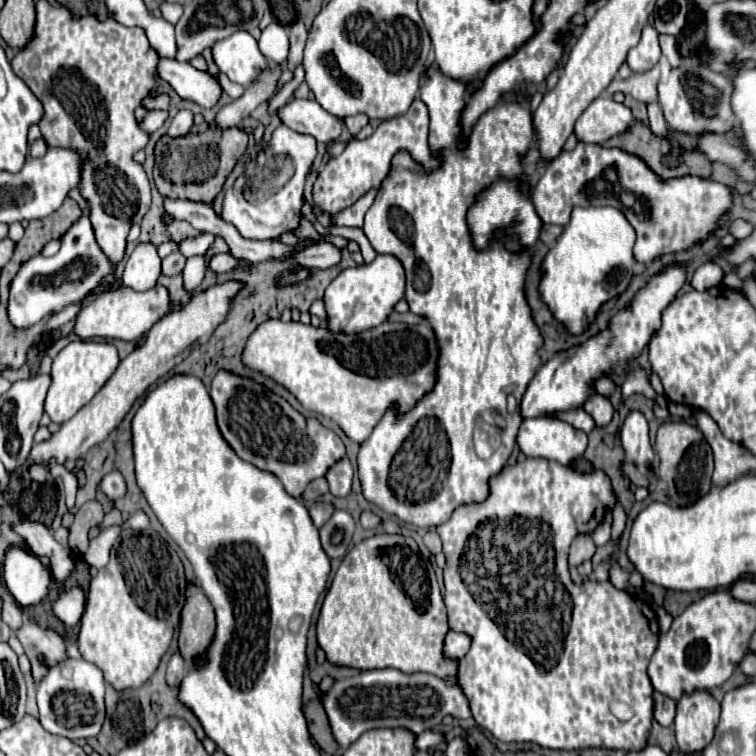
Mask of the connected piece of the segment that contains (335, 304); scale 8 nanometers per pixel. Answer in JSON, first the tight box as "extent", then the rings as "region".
{"extent":[325,256,405,332],"region":[[[377,256],[371,264],[343,270],[325,290],[329,330],[359,332],[379,326],[405,294],[405,270],[395,256]]]}

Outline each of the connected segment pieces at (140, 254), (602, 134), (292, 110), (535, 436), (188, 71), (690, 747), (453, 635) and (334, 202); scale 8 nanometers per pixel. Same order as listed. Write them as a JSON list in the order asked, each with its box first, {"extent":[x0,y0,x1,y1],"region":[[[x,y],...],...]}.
[{"extent":[123,242,161,290],"region":[[[153,242],[137,244],[131,252],[125,270],[123,270],[123,284],[133,290],[149,290],[157,284],[161,276],[161,258],[157,254],[157,246]]]},{"extent":[575,96,633,142],"region":[[[611,96],[595,98],[575,124],[579,142],[607,142],[607,138],[621,134],[633,122],[631,110]]]},{"extent":[279,100,343,142],"region":[[[293,100],[279,110],[279,118],[291,130],[309,134],[317,142],[337,140],[343,130],[341,120],[327,114],[315,100]]]},{"extent":[517,418,587,464],"region":[[[529,418],[523,420],[519,428],[517,444],[525,456],[539,456],[559,464],[569,464],[583,456],[587,448],[587,434],[561,420]]]},{"extent":[157,58,221,108],"region":[[[159,58],[157,76],[181,98],[191,100],[203,108],[211,108],[221,96],[219,82],[211,74],[199,74],[199,70],[195,70],[189,62]]]},{"extent":[675,690,721,752],"region":[[[695,690],[677,700],[675,736],[681,752],[703,750],[711,742],[719,712],[721,704],[707,690]]]},{"extent":[443,630,471,658],"region":[[[453,630],[447,634],[447,642],[445,642],[443,650],[449,658],[463,658],[469,648],[471,648],[471,636],[469,634],[453,632]]]},{"extent":[313,98,437,214],"region":[[[415,98],[411,108],[407,110],[407,114],[381,122],[381,126],[373,132],[371,138],[351,140],[347,150],[341,156],[329,160],[325,164],[325,168],[319,170],[317,180],[313,184],[313,200],[315,200],[315,204],[325,214],[335,214],[335,212],[351,206],[353,202],[357,202],[367,190],[379,188],[383,178],[389,174],[389,164],[391,164],[391,158],[393,158],[393,154],[397,150],[411,152],[413,158],[419,164],[423,164],[427,170],[435,168],[437,160],[433,158],[433,154],[431,154],[431,150],[427,146],[427,134],[429,134],[427,126],[429,126],[427,108],[423,106],[423,102],[419,102],[419,98]]]}]

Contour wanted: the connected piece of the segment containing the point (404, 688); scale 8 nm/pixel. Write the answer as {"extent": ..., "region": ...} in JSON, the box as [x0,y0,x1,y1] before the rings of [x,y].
{"extent":[319,670,471,750],"region":[[[367,670],[367,672],[361,672],[351,678],[335,680],[327,694],[319,692],[319,698],[327,712],[333,738],[339,744],[339,748],[343,748],[343,750],[349,744],[353,744],[363,732],[371,730],[371,728],[407,728],[413,734],[421,734],[423,730],[433,730],[435,726],[439,726],[441,720],[449,714],[455,720],[471,718],[471,708],[469,708],[467,696],[463,694],[461,686],[459,684],[449,686],[445,680],[435,678],[433,674],[403,674],[399,670]]]}

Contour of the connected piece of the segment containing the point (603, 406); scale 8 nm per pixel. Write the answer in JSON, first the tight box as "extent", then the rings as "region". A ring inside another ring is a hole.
{"extent":[583,394,613,426],"region":[[[591,394],[585,404],[583,404],[583,410],[587,414],[593,416],[593,420],[599,424],[599,426],[605,426],[611,422],[611,416],[613,416],[613,406],[609,402],[607,396],[601,396],[601,394]]]}

